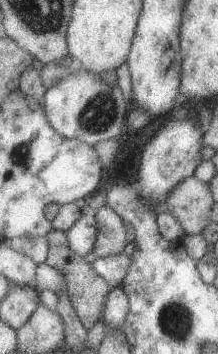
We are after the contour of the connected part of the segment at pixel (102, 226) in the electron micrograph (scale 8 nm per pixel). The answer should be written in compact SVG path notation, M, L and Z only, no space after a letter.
M108 205L96 209L97 239L92 252L96 258L123 253L128 244L123 218L119 217Z

